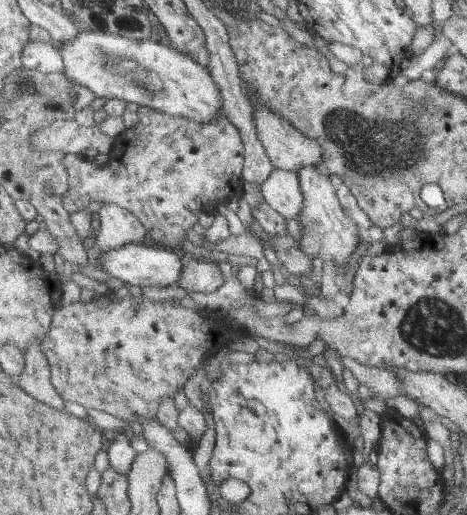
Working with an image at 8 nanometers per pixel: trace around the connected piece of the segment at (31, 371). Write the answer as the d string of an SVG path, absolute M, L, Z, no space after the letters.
M35 344L27 348L26 366L21 376L21 388L37 398L41 402L47 403L57 410L64 410L65 400L59 394L52 381L52 370L47 356L43 354L43 344Z

